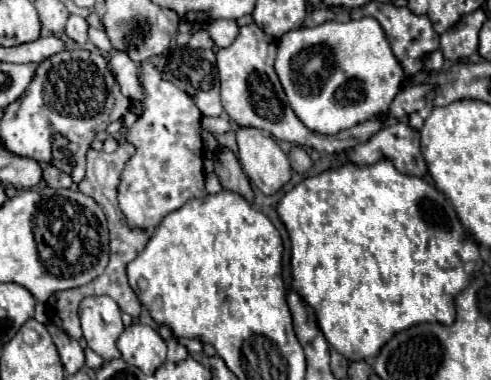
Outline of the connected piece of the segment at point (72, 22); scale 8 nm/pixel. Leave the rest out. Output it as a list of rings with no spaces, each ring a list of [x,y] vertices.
[[[69,16],[65,34],[67,34],[71,40],[75,40],[77,44],[85,44],[85,42],[87,42],[87,28],[89,28],[89,26],[87,26],[85,18],[81,18],[81,16]]]

